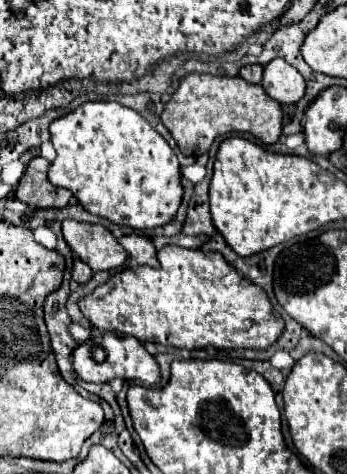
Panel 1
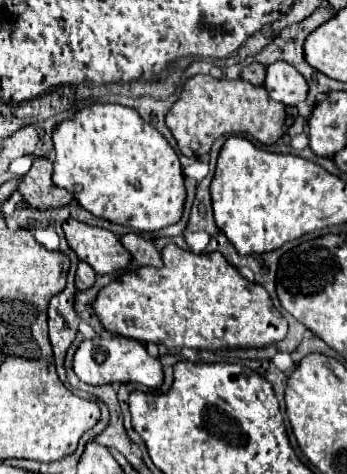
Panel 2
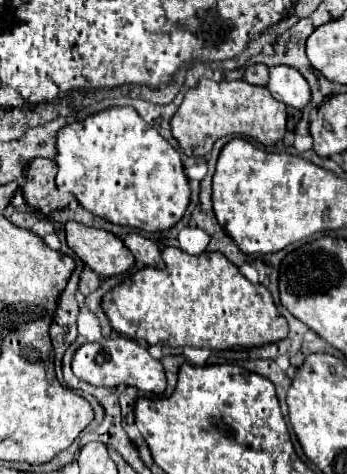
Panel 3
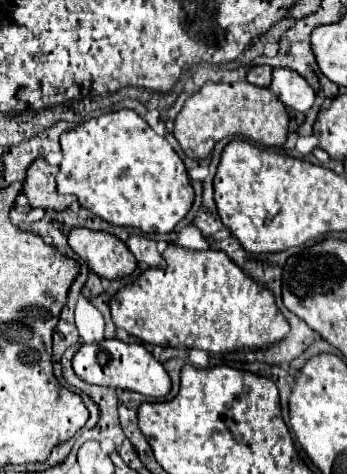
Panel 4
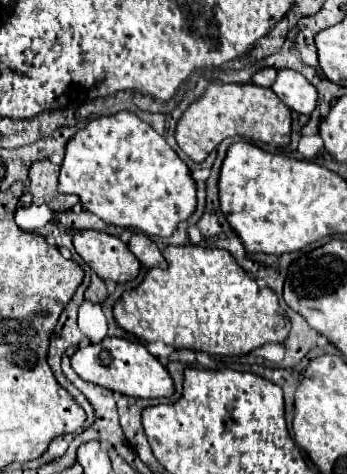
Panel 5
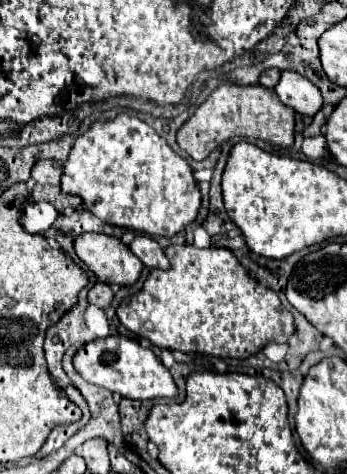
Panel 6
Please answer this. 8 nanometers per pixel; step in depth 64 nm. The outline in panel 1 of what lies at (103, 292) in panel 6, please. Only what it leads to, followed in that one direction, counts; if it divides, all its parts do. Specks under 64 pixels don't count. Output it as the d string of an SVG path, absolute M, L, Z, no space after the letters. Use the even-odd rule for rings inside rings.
M80 258L74 260L74 270L72 270L72 278L78 284L86 284L92 278L92 268L88 264L84 264Z

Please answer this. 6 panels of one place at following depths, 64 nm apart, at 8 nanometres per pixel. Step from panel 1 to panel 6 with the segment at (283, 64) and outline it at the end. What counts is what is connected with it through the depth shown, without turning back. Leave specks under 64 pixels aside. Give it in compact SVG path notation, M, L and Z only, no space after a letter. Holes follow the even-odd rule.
M284 70L280 76L280 82L274 90L286 106L294 108L296 112L300 112L304 116L314 116L322 108L320 90L298 72Z

